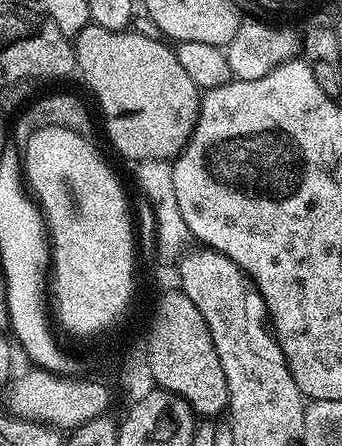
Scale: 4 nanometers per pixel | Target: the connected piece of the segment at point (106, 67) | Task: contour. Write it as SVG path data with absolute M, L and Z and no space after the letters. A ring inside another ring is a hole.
M87 25L73 38L75 68L99 100L111 145L131 163L171 161L178 157L199 118L201 90L189 79L174 48L158 36L109 31Z

